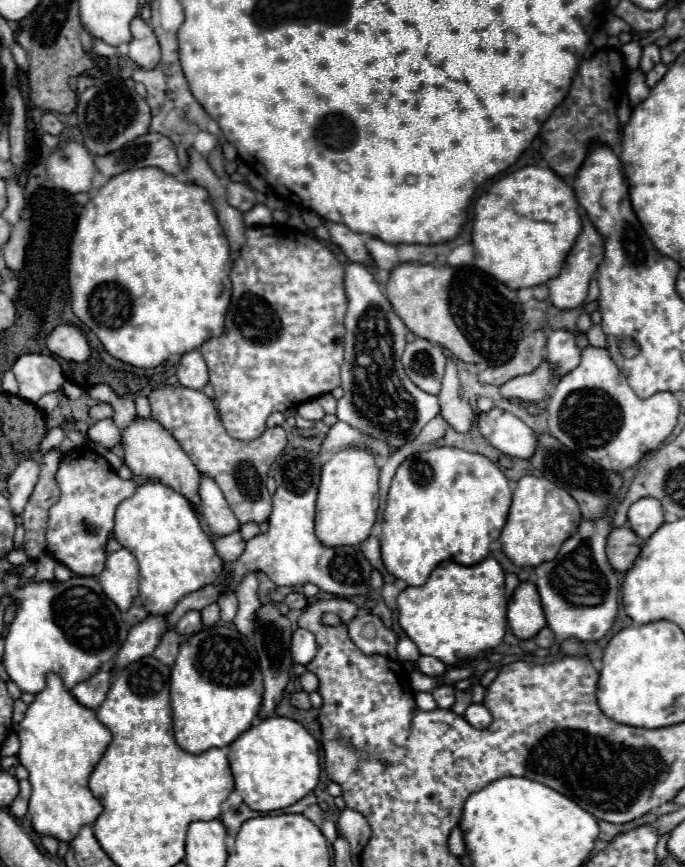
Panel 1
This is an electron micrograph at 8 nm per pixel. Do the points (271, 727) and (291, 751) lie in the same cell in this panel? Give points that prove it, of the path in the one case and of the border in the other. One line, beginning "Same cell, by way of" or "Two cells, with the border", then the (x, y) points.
Same cell, by way of (278, 740)

